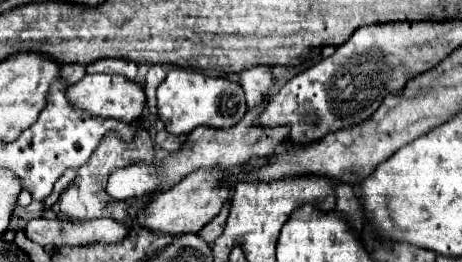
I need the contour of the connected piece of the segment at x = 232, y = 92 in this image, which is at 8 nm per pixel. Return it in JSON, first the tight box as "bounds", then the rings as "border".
{"bounds":[157,71,245,135],"border":[[[169,71],[167,79],[157,87],[157,107],[159,119],[165,123],[165,129],[173,135],[191,133],[199,125],[209,125],[217,129],[229,129],[237,125],[245,111],[245,93],[241,85],[223,79],[223,77],[205,77],[199,71]]]}

